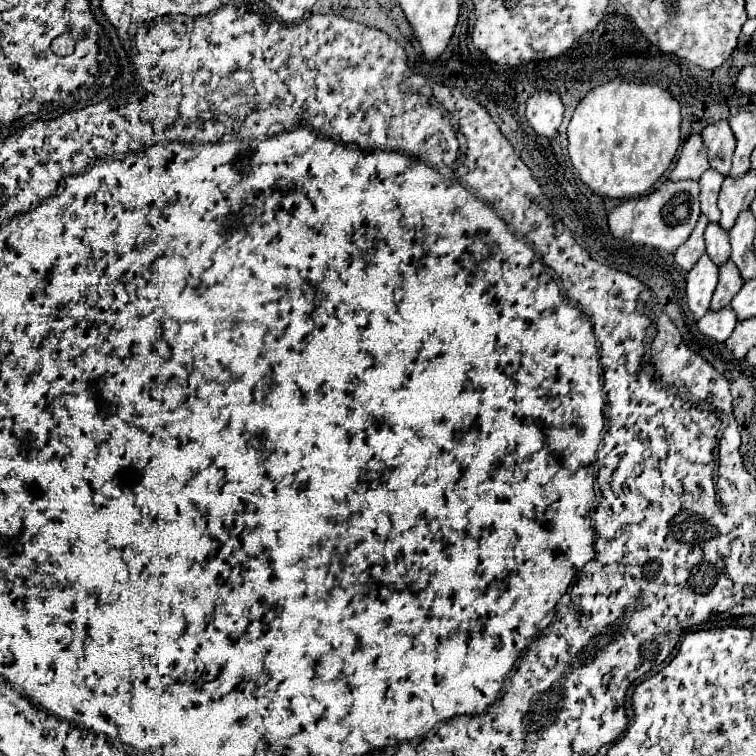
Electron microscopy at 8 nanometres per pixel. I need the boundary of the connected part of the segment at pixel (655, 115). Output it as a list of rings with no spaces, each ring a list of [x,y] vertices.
[[[617,80],[595,87],[577,105],[567,135],[569,135],[569,157],[577,169],[581,181],[601,197],[611,199],[631,199],[645,195],[657,179],[671,165],[679,147],[679,123],[681,123],[679,103],[661,87],[655,85],[631,85]]]

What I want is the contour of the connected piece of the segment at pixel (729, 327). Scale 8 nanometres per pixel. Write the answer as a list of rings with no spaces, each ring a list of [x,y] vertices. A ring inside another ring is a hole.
[[[725,307],[721,311],[707,311],[705,317],[697,321],[697,329],[707,339],[725,343],[725,339],[729,339],[729,335],[733,333],[735,323],[737,323],[735,313],[731,311],[731,307]]]

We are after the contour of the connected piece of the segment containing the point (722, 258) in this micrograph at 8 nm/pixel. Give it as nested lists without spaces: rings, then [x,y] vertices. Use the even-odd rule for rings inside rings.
[[[709,223],[705,229],[705,245],[707,245],[707,255],[709,259],[721,267],[731,255],[731,245],[729,245],[729,235],[727,231],[721,231],[717,223]]]

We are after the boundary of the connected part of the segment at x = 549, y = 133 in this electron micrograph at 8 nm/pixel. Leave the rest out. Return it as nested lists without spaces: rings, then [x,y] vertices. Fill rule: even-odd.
[[[539,91],[527,101],[527,123],[541,137],[553,139],[561,125],[563,103],[557,93]]]

